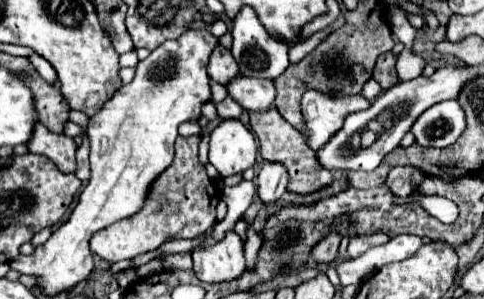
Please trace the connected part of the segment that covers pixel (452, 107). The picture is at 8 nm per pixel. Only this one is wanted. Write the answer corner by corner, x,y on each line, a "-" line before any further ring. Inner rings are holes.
448,99
426,109
412,125
412,133
418,145
448,147
462,135
464,127
464,109
456,99

